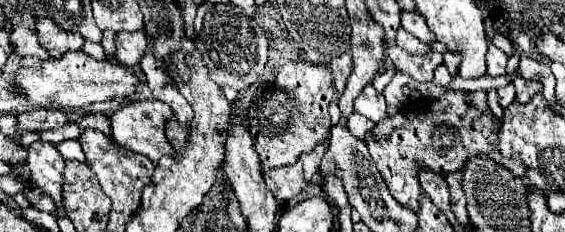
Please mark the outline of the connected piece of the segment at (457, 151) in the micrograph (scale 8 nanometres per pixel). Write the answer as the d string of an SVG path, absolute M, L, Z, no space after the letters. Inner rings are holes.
M444 93L437 99L409 103L409 113L400 110L394 116L377 123L365 135L369 153L389 187L389 193L405 207L417 211L419 197L423 189L419 185L419 173L423 169L431 169L437 175L447 175L453 171L461 171L469 157L487 155L493 161L499 161L505 169L513 173L513 177L525 177L527 167L517 159L505 159L497 149L497 123L491 113L481 113L467 105L465 93Z

